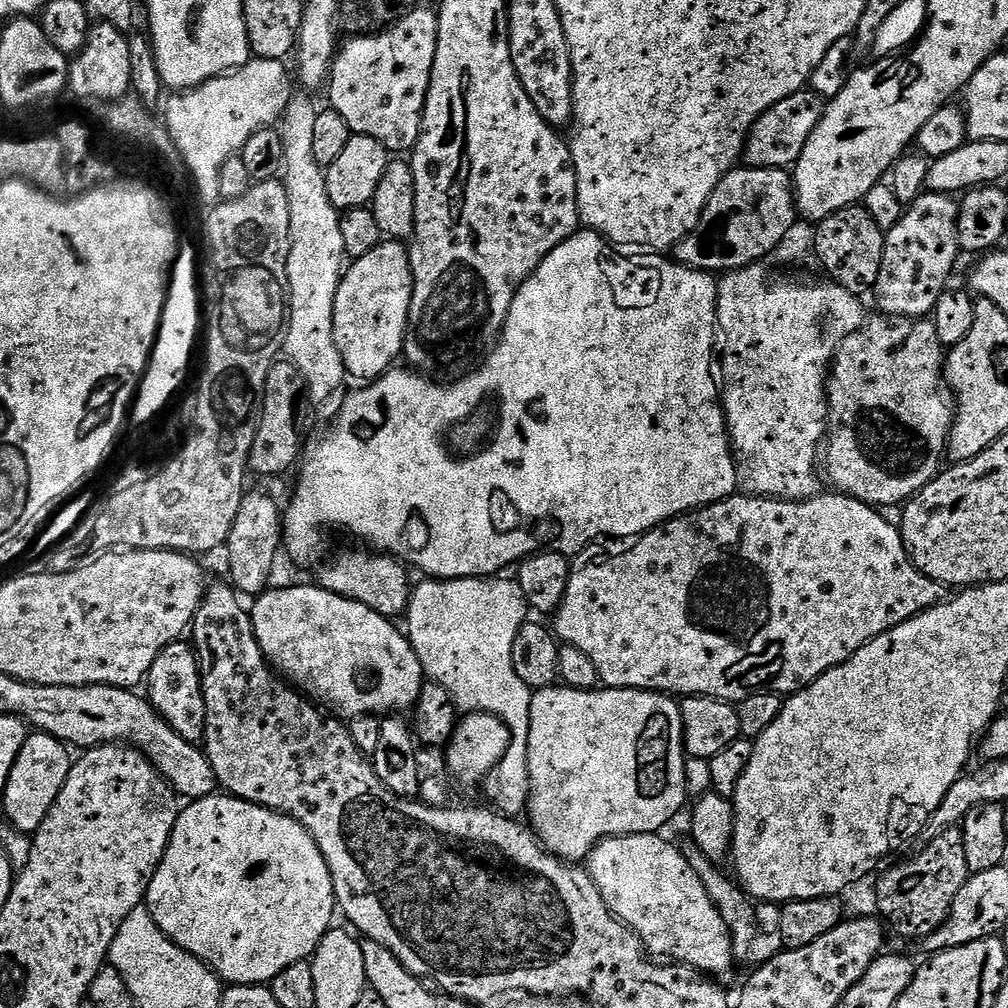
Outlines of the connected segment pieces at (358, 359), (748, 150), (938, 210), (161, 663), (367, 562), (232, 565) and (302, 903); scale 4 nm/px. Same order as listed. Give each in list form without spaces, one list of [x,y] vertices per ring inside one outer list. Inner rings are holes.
[[[385,239],[370,254],[347,265],[334,298],[334,342],[351,379],[353,376],[360,380],[356,382],[371,382],[401,359],[411,301],[412,267],[401,241]]]
[[[805,90],[790,94],[790,98],[782,98],[766,114],[762,114],[754,122],[748,132],[748,141],[744,143],[742,160],[749,168],[782,168],[791,169],[806,150],[806,142],[810,142],[810,134],[814,134],[814,126],[822,122],[822,114],[826,107],[817,92]]]
[[[923,191],[914,203],[905,207],[898,226],[884,233],[882,271],[874,289],[876,304],[886,316],[905,316],[911,320],[931,317],[938,298],[949,287],[956,256],[961,255],[958,242],[959,203],[947,192]]]
[[[187,639],[174,641],[150,666],[146,677],[146,699],[152,703],[154,710],[186,742],[200,746],[206,734],[206,698],[204,697],[204,677],[198,652]]]
[[[372,550],[364,552],[344,552],[332,561],[319,565],[319,587],[330,590],[342,598],[350,598],[354,602],[362,602],[362,606],[370,606],[378,614],[389,618],[403,617],[408,611],[408,603],[412,597],[414,580],[408,577],[409,569],[404,561],[387,554],[377,554]]]
[[[245,491],[242,506],[238,506],[238,518],[234,518],[234,526],[230,526],[226,545],[227,579],[237,593],[255,598],[269,587],[268,579],[276,568],[276,555],[282,552],[283,534],[282,508],[276,505],[275,498],[264,492]]]
[[[217,794],[191,801],[181,811],[180,817],[176,819],[170,842],[164,851],[162,862],[148,887],[146,906],[154,918],[154,922],[158,922],[162,934],[169,936],[178,946],[182,946],[182,950],[194,954],[194,958],[198,958],[203,964],[213,968],[221,981],[232,986],[267,985],[278,974],[282,974],[282,970],[286,970],[286,966],[294,966],[294,962],[299,960],[308,960],[322,942],[328,929],[333,927],[332,915],[335,917],[338,912],[334,882],[326,864],[326,858],[322,856],[322,850],[318,848],[312,835],[300,825],[300,821],[285,813],[263,808],[261,804],[251,804],[249,800],[239,800],[231,794]]]

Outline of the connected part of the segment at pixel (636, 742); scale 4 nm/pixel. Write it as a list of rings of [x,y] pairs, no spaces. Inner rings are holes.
[[[563,686],[538,688],[532,694],[532,717],[530,718],[530,742],[528,743],[528,761],[530,762],[530,786],[528,787],[528,807],[530,827],[536,839],[553,852],[560,860],[584,862],[591,857],[597,844],[608,836],[629,836],[650,832],[659,833],[684,808],[684,799],[689,799],[686,780],[686,753],[684,751],[684,727],[679,703],[671,695],[662,692],[647,692],[641,688],[606,688],[595,690],[574,690]]]

